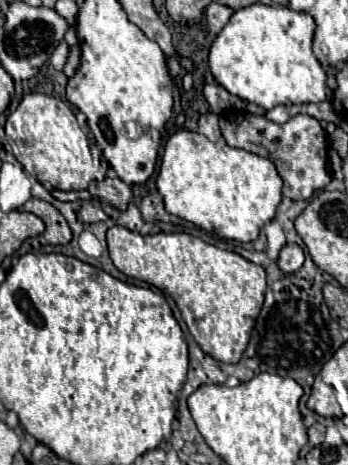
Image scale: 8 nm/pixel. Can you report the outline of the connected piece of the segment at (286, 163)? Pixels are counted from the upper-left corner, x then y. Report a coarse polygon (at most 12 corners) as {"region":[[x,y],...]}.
{"region":[[223,114],[229,146],[277,164],[283,196],[329,184],[327,134],[315,118],[285,124]]}

